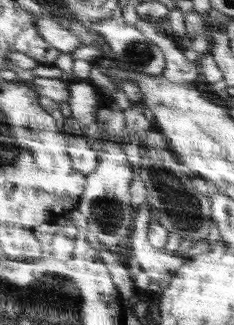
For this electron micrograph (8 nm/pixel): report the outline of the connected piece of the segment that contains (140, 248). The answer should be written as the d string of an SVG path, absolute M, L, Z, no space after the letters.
M147 197L136 211L134 232L131 236L131 249L129 255L134 257L141 269L153 281L172 279L176 271L189 259L190 256L176 256L175 253L153 247L148 240L148 227L151 215L149 214L151 200Z

